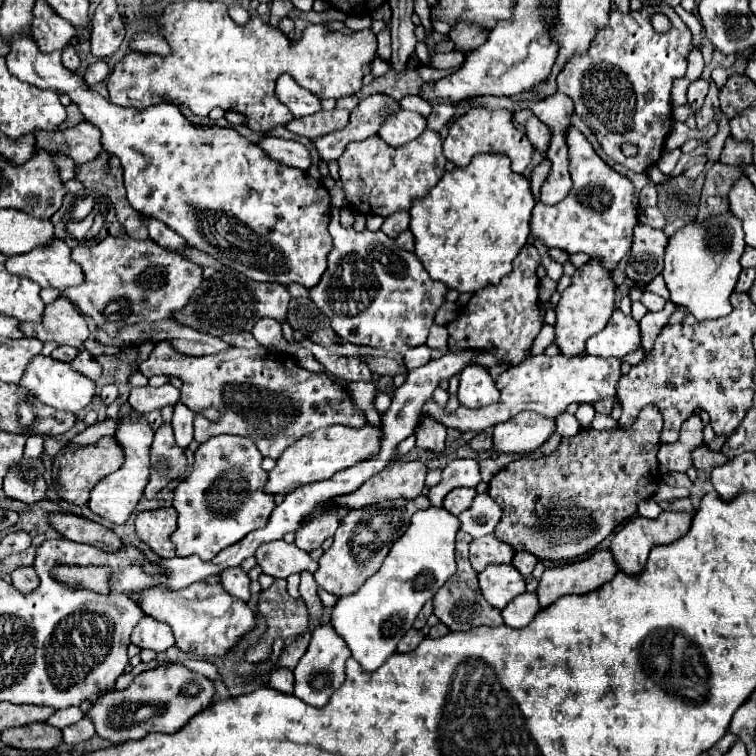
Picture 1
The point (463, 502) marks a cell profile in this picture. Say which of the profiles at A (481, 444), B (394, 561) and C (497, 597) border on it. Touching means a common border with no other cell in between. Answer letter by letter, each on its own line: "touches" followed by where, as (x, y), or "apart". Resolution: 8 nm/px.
A: apart
B: touches (449, 511)
C: apart

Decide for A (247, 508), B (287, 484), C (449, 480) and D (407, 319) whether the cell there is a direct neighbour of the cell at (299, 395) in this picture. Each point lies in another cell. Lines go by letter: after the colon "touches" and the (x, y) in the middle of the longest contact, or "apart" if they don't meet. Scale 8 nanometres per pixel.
A: touches (237, 435)
B: touches (318, 429)
C: apart
D: apart

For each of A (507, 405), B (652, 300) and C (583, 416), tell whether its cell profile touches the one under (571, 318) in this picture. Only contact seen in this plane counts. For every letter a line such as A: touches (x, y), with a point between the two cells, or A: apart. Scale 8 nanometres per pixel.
A: touches (569, 357)
B: apart
C: apart

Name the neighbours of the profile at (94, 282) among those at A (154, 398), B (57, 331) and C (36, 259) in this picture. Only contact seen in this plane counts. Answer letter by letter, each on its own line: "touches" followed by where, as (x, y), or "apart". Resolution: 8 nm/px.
A: apart
B: touches (67, 298)
C: touches (81, 269)

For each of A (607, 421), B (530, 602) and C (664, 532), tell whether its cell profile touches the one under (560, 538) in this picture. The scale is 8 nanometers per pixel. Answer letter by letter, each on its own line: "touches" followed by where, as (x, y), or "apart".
A: touches (602, 429)
B: apart
C: touches (624, 522)

